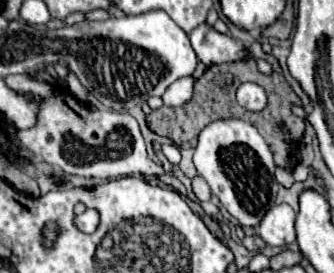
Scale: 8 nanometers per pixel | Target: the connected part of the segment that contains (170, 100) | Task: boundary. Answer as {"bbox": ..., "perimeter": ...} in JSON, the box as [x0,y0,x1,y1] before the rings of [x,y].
{"bbox":[162,77,194,107],"perimeter":[[[182,77],[180,81],[174,81],[162,95],[164,105],[170,105],[170,107],[184,105],[192,97],[192,85],[194,85],[192,77]]]}

